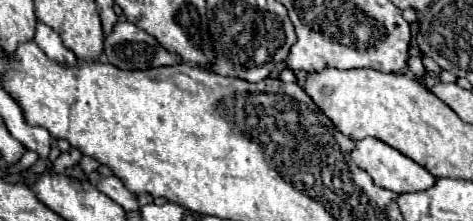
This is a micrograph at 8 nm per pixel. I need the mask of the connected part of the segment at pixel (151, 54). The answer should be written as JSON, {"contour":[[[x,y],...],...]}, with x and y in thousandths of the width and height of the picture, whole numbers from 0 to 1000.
{"contour":[[[252,100],[222,172],[222,253],[256,317],[315,317],[383,281],[378,244],[349,226],[319,154],[277,100]]]}

